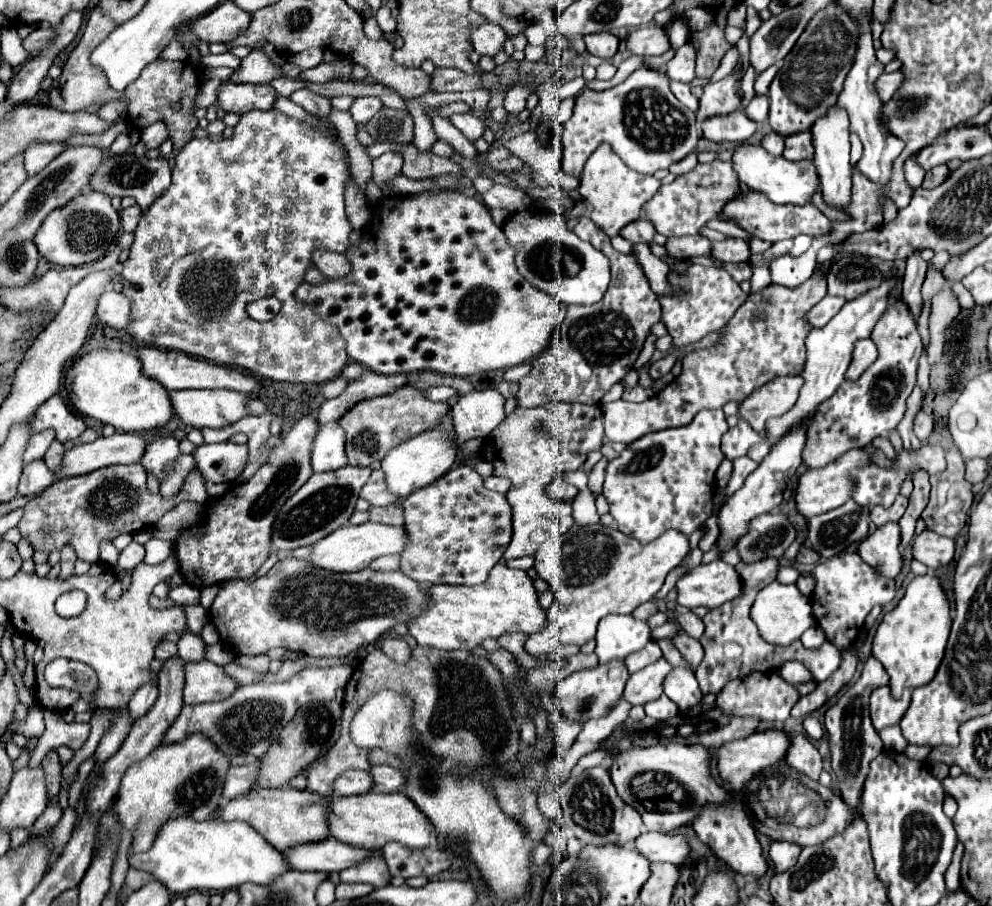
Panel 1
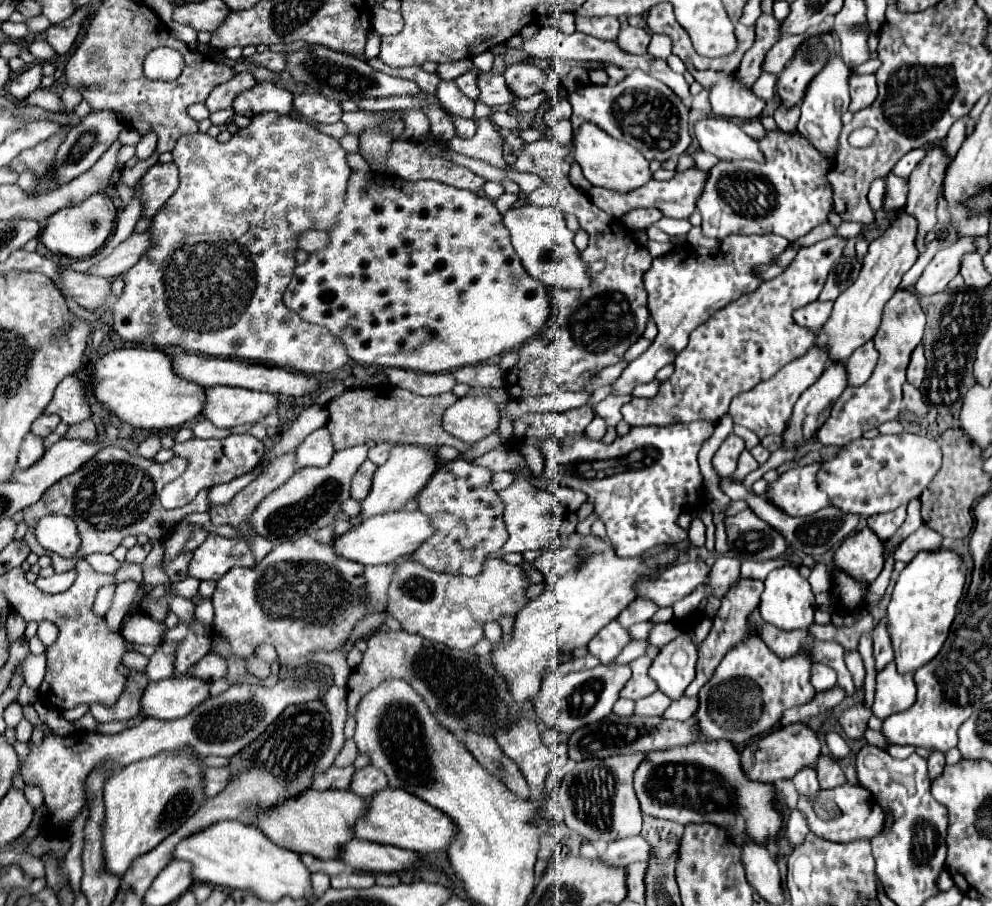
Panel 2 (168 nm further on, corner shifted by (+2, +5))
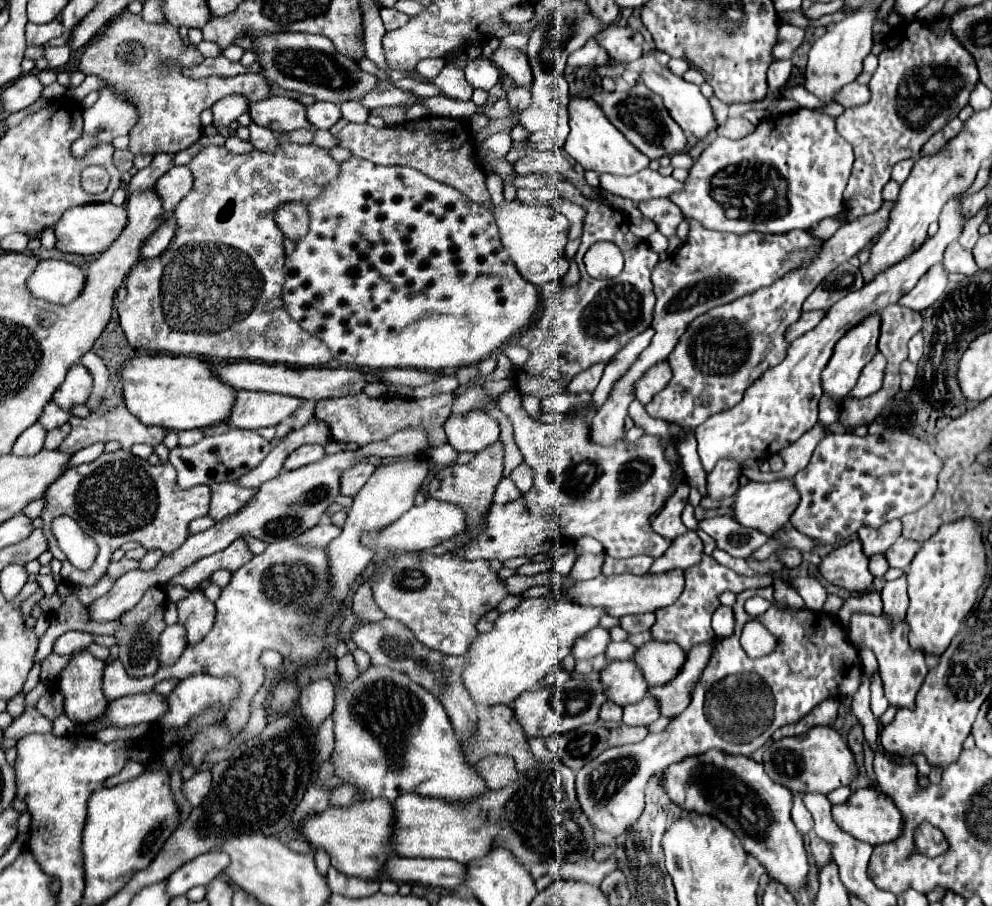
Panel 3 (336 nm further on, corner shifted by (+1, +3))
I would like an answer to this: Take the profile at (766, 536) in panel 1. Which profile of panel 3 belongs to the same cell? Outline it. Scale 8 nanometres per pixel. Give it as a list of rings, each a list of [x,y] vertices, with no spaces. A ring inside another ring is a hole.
[[[731,514],[705,518],[701,520],[701,530],[715,538],[717,548],[735,556],[735,558],[751,558],[755,550],[759,550],[767,536],[763,532],[755,532],[753,528],[743,528]]]

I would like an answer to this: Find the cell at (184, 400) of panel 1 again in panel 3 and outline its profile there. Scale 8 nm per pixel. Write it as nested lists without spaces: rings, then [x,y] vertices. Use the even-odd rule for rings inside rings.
[[[239,390],[235,394],[235,404],[227,424],[231,428],[257,430],[263,426],[277,426],[283,418],[291,416],[299,408],[299,400],[283,394],[249,392]]]

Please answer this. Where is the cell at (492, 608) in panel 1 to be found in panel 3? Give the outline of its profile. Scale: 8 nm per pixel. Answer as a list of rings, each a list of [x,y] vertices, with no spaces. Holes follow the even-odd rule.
[[[409,552],[397,558],[393,572],[385,574],[373,586],[377,606],[389,616],[403,622],[419,642],[447,656],[461,656],[479,634],[475,624],[499,606],[509,592],[487,560],[463,560],[451,552],[443,556]]]

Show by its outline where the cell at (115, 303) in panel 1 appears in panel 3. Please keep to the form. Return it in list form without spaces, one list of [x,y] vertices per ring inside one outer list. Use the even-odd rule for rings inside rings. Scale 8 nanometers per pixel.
[[[41,260],[27,280],[33,296],[53,304],[69,304],[79,296],[85,282],[85,270],[65,260]]]

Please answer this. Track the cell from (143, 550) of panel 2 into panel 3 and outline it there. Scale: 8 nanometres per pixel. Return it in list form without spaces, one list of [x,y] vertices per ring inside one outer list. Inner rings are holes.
[[[149,550],[149,552],[139,560],[139,568],[141,568],[141,570],[151,570],[151,568],[155,568],[157,562],[161,560],[161,556],[163,556],[163,552],[159,552],[159,550]]]

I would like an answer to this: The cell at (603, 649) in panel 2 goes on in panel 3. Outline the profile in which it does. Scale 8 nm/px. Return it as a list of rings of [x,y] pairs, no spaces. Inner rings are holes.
[[[597,626],[591,632],[587,632],[587,636],[579,638],[573,646],[573,656],[575,658],[595,658],[599,654],[605,654],[607,646],[611,642],[609,630]]]

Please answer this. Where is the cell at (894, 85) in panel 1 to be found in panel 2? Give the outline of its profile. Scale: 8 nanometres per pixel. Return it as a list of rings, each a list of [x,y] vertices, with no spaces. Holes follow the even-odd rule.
[[[854,74],[854,78],[850,78],[850,112],[858,112],[866,106],[870,106],[874,102],[874,98],[878,96],[878,86],[876,86],[876,76],[868,74],[868,76],[860,76]]]

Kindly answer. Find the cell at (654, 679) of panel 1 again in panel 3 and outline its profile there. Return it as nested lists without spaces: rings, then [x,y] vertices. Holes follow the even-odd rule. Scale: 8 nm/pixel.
[[[609,662],[601,672],[601,682],[607,686],[609,700],[619,706],[639,702],[649,692],[649,684],[643,680],[643,672],[639,672],[635,662]]]

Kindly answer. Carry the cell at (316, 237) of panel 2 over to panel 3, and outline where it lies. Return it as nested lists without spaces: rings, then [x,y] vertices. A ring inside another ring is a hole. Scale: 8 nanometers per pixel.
[[[283,204],[275,212],[275,220],[277,220],[277,226],[283,230],[283,234],[293,242],[301,240],[301,236],[307,234],[309,216],[303,204]]]

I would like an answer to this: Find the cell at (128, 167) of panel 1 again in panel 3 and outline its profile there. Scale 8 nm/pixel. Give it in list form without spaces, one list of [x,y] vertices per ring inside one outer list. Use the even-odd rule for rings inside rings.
[[[173,166],[169,172],[165,172],[155,184],[155,192],[163,202],[163,210],[171,212],[181,202],[181,198],[187,196],[191,186],[193,174],[187,166]]]

